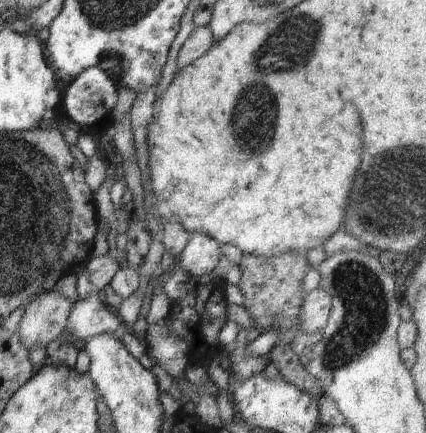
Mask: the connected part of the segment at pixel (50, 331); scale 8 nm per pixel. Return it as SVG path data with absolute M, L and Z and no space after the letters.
M56 290L38 294L27 306L17 330L22 345L29 350L36 343L47 344L64 335L74 303Z

